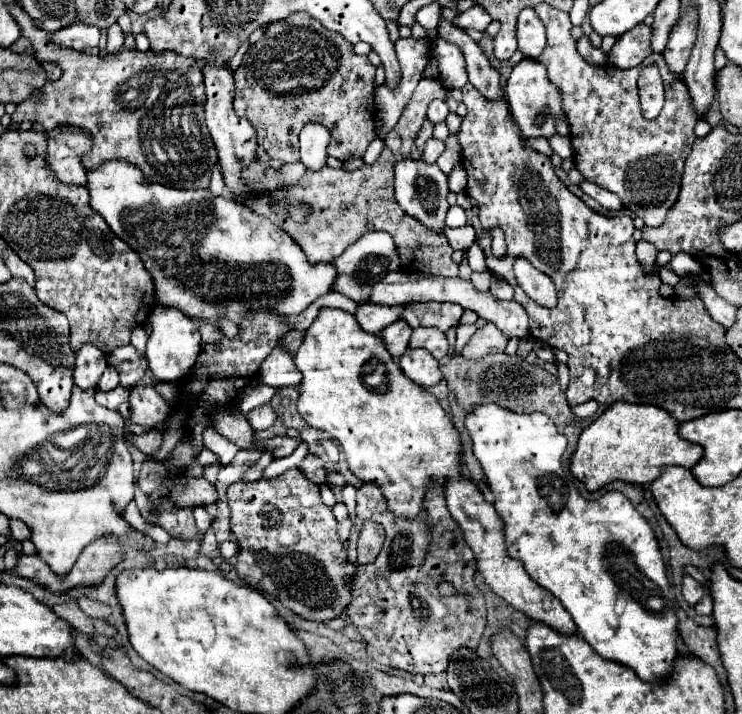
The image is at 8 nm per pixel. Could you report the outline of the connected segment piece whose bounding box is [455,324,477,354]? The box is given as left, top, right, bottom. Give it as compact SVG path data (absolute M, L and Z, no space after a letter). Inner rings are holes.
M460 325L456 330L456 345L455 354L460 354L466 343L470 340L471 336L477 330L476 326L473 325Z

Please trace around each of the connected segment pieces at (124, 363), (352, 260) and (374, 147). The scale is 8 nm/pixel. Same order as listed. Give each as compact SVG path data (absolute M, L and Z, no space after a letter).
M132 345L114 349L108 355L108 365L116 367L116 371L120 373L120 385L124 385L128 389L132 385L136 385L142 379L142 375L148 371L148 361L146 361L144 353L140 353Z
M366 233L356 243L352 243L340 257L336 257L332 265L336 267L336 273L338 273L332 285L332 291L338 291L350 297L354 303L364 305L368 303L368 287L380 281L386 273L400 269L400 257L396 255L392 237L388 237L388 233Z
M376 137L370 145L368 145L368 149L366 149L366 153L364 153L364 163L374 163L378 157L380 157L380 151L382 151L382 147L384 147L384 141L380 139L380 137Z

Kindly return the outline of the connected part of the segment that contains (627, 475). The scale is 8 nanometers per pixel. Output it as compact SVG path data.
M612 403L590 427L580 435L578 447L570 457L570 473L586 485L590 493L612 481L624 481L646 487L666 465L692 469L702 457L702 449L678 435L678 423L664 409L640 403Z

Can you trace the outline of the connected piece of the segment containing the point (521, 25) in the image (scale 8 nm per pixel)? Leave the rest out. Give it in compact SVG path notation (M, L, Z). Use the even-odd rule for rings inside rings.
M522 9L516 23L516 41L518 51L522 51L524 57L536 59L544 49L544 25L540 25L540 19L536 17L534 9Z

